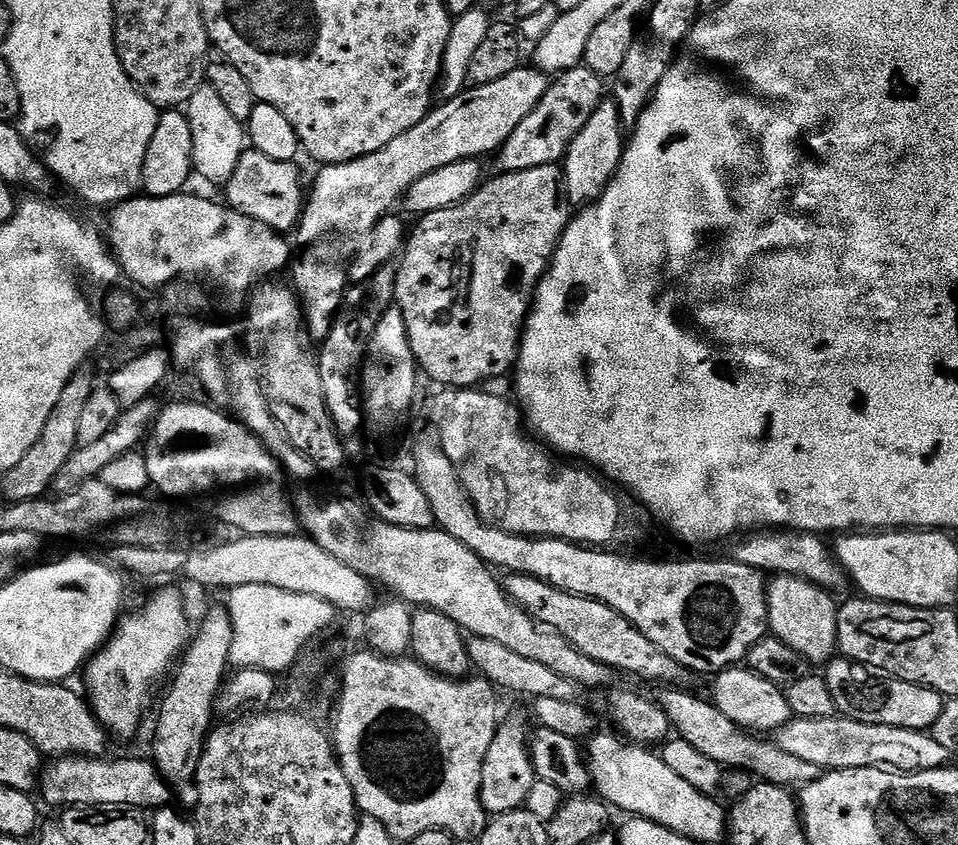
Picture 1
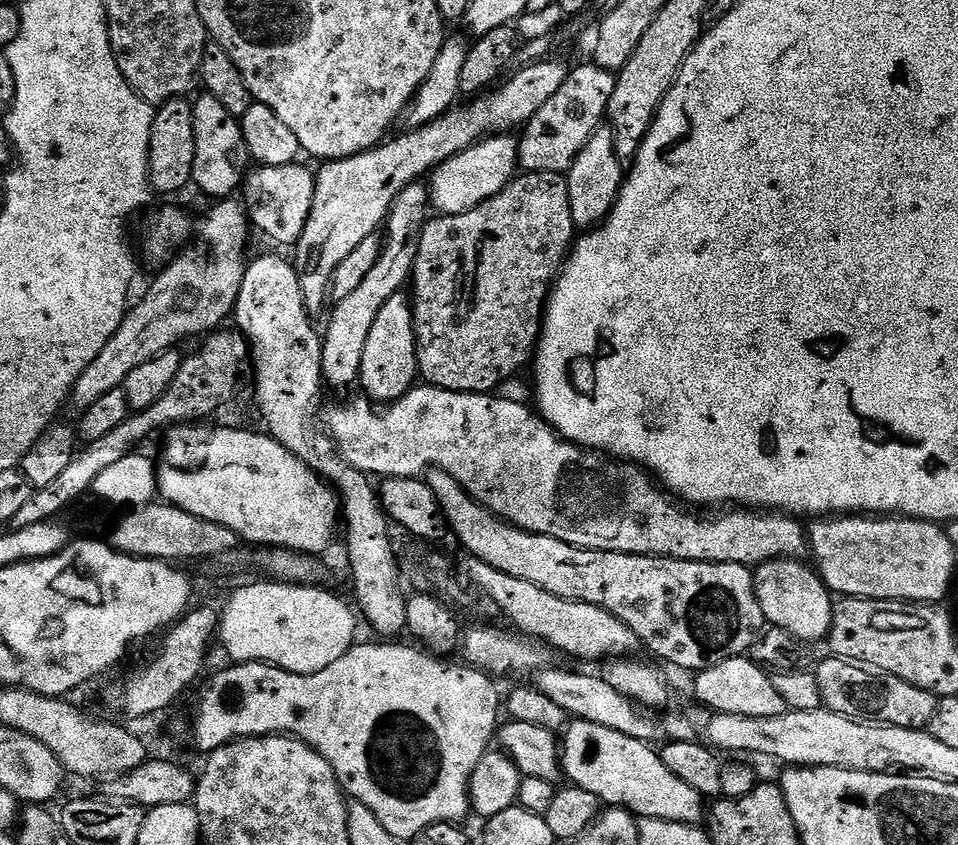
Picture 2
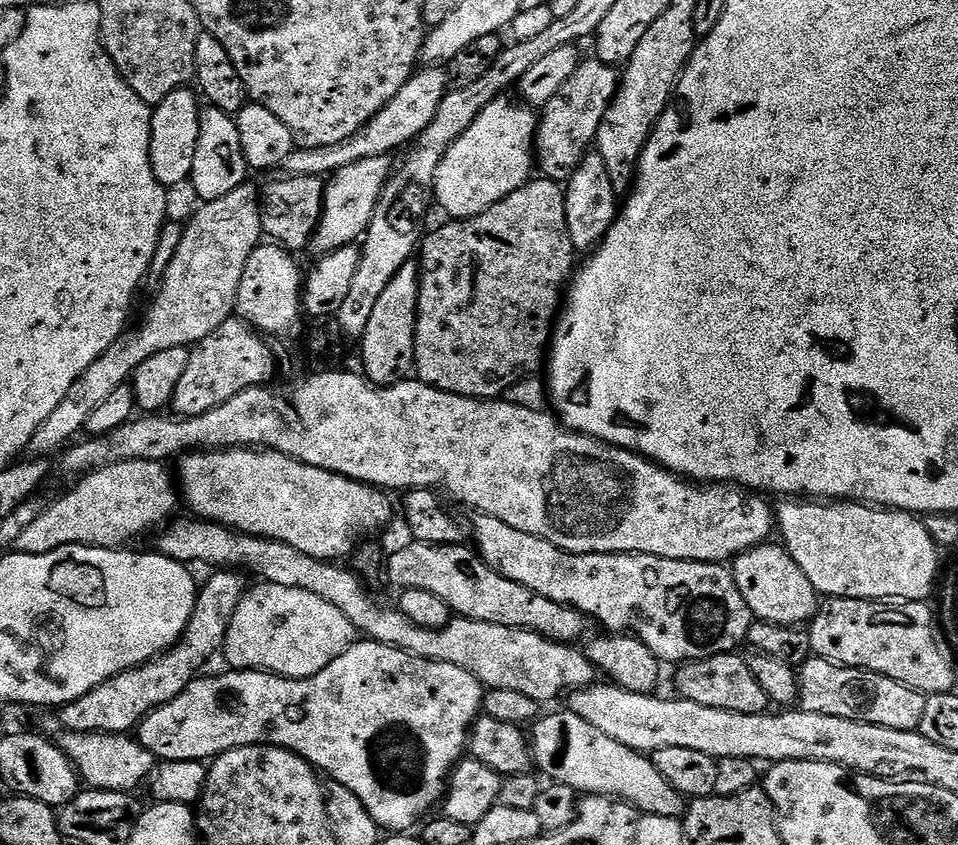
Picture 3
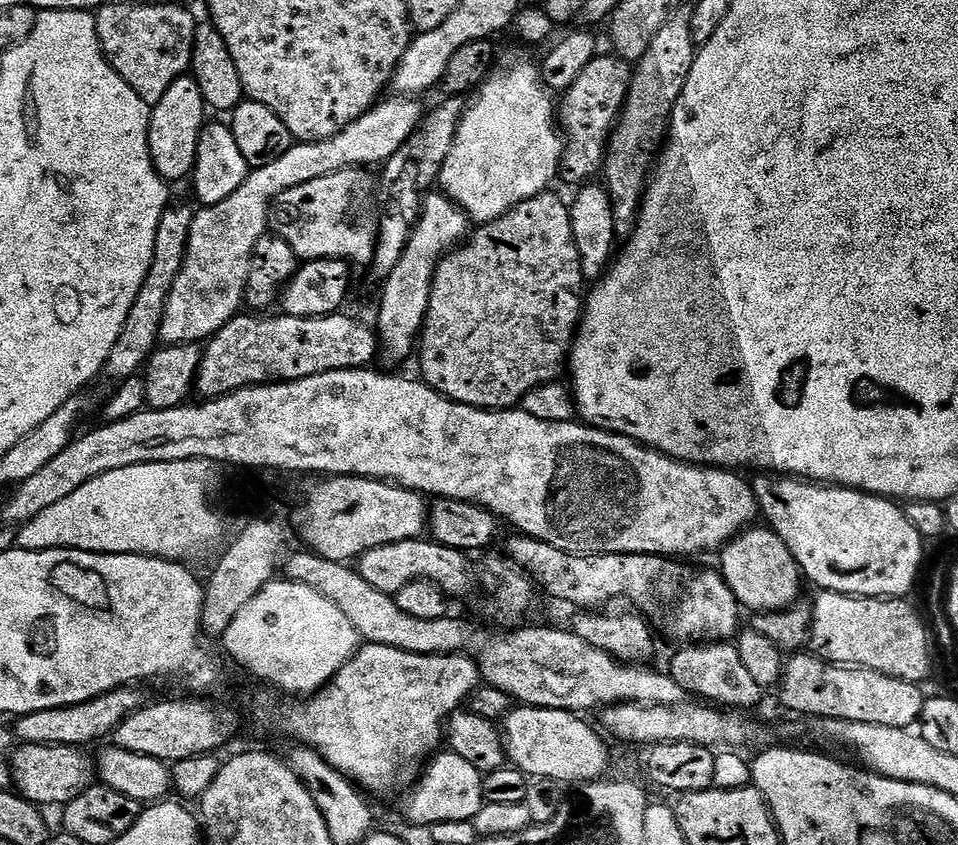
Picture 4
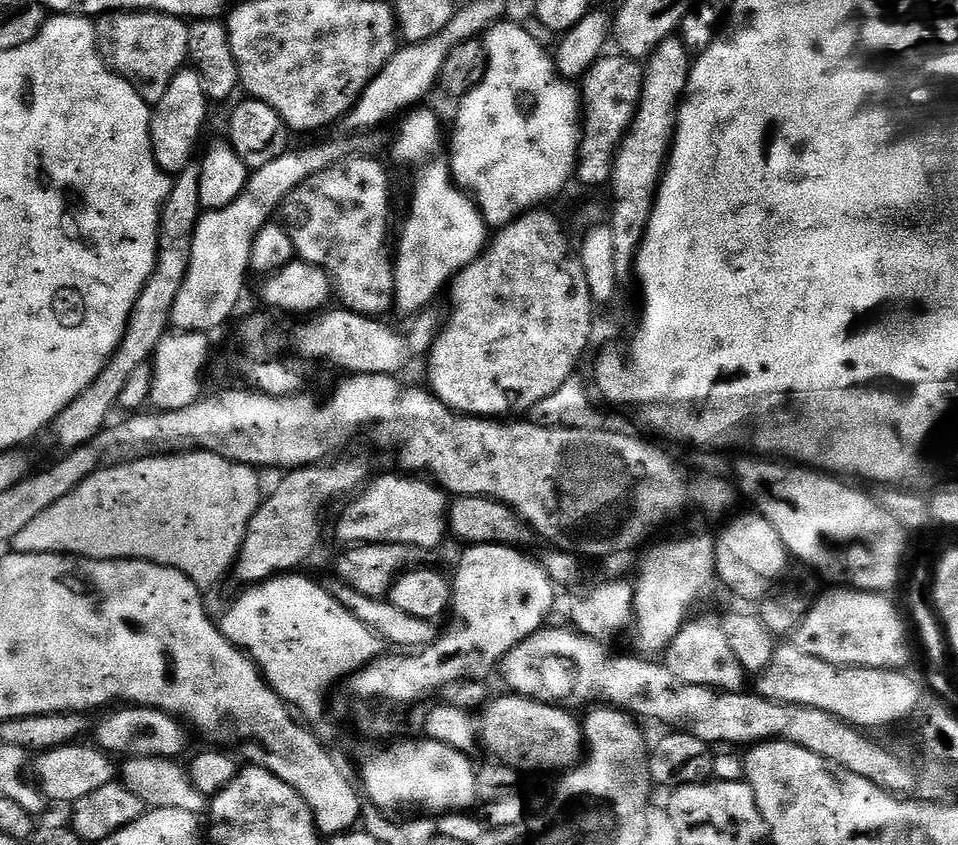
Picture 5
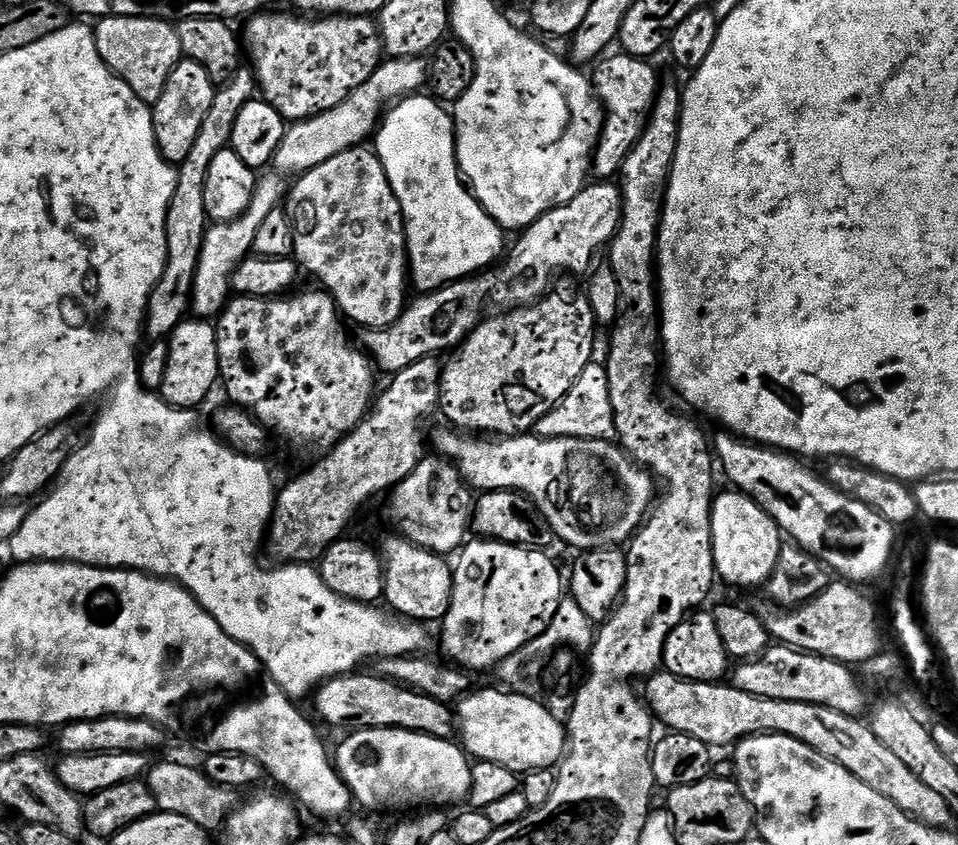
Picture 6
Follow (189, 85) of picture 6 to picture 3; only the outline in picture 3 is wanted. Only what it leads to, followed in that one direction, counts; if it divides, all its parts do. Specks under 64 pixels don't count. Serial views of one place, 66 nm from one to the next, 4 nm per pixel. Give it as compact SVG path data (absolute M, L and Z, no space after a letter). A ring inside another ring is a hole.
M188 86L174 90L174 94L166 94L166 98L152 108L150 166L154 170L154 178L169 190L175 189L175 184L187 185L191 181L194 154L198 150L201 111L197 93Z

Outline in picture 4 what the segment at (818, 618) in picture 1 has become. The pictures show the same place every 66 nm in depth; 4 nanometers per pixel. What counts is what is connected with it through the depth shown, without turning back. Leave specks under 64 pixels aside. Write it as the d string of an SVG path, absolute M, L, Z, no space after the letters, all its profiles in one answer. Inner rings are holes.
M753 526L731 540L719 553L718 571L736 595L736 601L753 613L788 609L802 596L802 573L794 554L767 526Z

